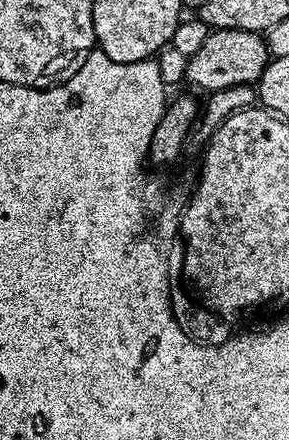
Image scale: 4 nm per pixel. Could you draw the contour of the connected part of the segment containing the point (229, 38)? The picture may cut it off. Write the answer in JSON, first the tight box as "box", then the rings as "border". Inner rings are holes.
{"box":[187,29,270,93],"border":[[[242,29],[209,30],[206,42],[198,53],[188,56],[187,82],[201,87],[204,93],[230,89],[238,85],[259,84],[262,73],[268,65],[270,54],[268,40],[261,32]]]}

